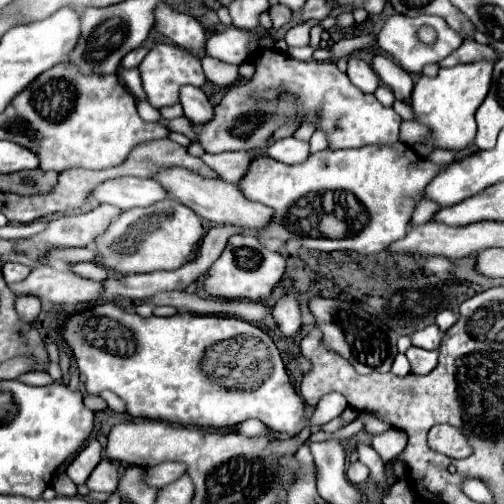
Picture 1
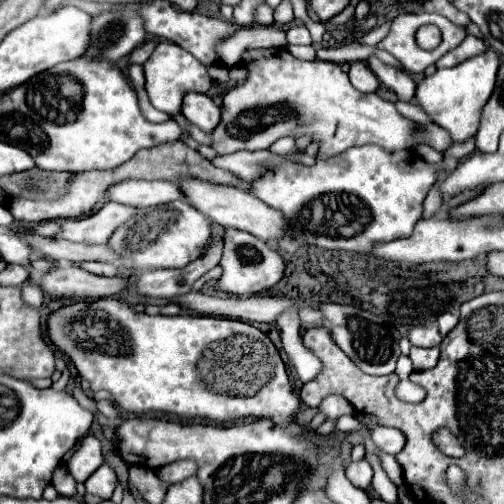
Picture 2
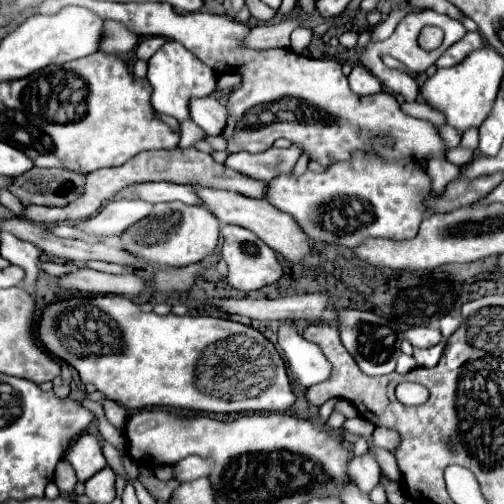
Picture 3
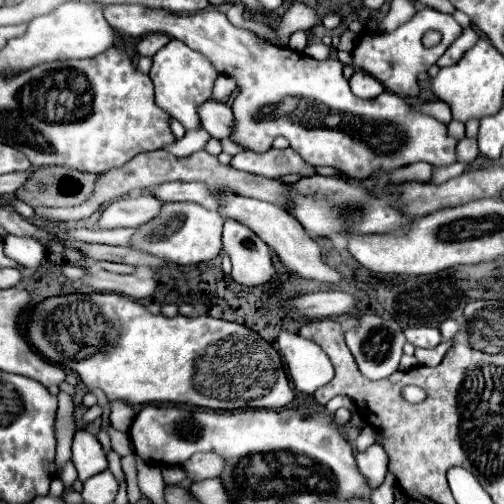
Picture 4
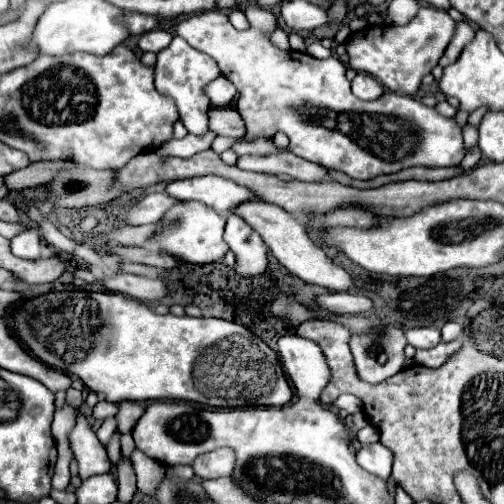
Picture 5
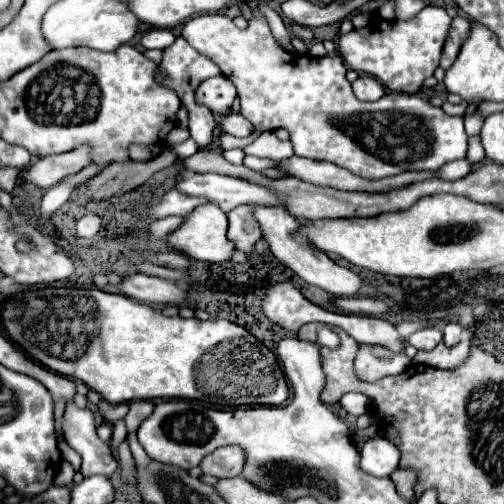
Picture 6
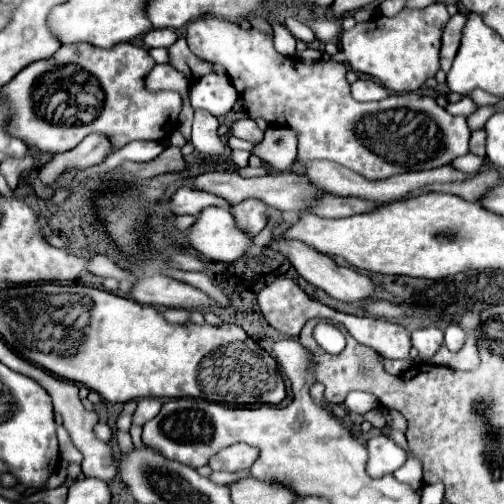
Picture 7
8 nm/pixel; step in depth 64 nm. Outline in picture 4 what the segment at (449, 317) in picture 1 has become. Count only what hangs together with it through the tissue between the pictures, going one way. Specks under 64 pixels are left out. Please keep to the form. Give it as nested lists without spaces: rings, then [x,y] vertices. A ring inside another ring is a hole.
[[[446,318],[442,324],[440,324],[440,332],[442,332],[442,338],[444,340],[452,340],[454,336],[456,336],[456,332],[458,332],[458,322],[456,320],[452,320],[452,318]]]

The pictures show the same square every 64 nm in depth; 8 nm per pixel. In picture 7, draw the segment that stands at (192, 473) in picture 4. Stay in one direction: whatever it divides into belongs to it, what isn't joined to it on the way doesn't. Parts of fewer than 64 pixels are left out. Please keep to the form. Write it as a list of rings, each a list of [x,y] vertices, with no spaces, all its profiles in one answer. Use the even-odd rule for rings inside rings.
[[[234,444],[214,454],[208,466],[212,468],[212,472],[242,472],[252,466],[252,460],[256,460],[256,448],[250,448],[246,444]]]

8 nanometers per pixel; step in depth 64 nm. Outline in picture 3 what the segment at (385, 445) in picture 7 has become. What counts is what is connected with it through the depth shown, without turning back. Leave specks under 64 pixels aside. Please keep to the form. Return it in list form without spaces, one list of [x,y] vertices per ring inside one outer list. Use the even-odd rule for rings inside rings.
[[[366,452],[364,456],[350,460],[350,464],[348,464],[348,476],[350,476],[350,480],[352,480],[364,494],[368,494],[368,492],[378,484],[380,466],[378,466],[378,462],[374,460],[374,456]]]

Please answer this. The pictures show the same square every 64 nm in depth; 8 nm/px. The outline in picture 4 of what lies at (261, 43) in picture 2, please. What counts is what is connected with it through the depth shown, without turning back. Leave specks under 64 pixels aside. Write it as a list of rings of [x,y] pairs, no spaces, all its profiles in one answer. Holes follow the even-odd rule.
[[[294,2],[288,12],[284,14],[282,22],[274,28],[276,32],[276,44],[288,46],[288,38],[296,30],[310,30],[316,24],[316,14],[312,8],[308,8],[302,2]]]

